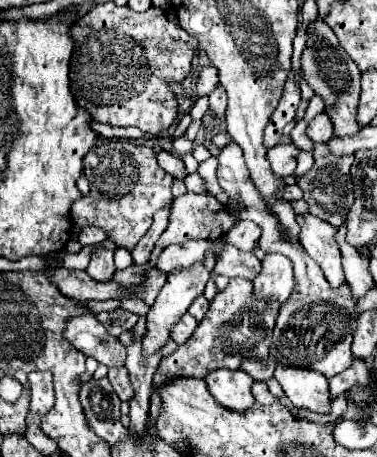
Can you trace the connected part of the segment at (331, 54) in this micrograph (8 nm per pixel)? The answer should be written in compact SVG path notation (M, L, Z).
M317 19L309 27L313 27L313 33L307 35L307 49L303 51L303 57L301 57L305 79L311 85L311 89L325 99L325 105L327 105L325 113L333 121L335 135L337 137L353 135L361 129L355 121L357 101L359 101L359 93L361 93L361 83L359 83L361 71L353 63L353 59L349 55L345 55L345 49L339 45L339 41L333 35L333 29L329 25L325 25L321 19Z

